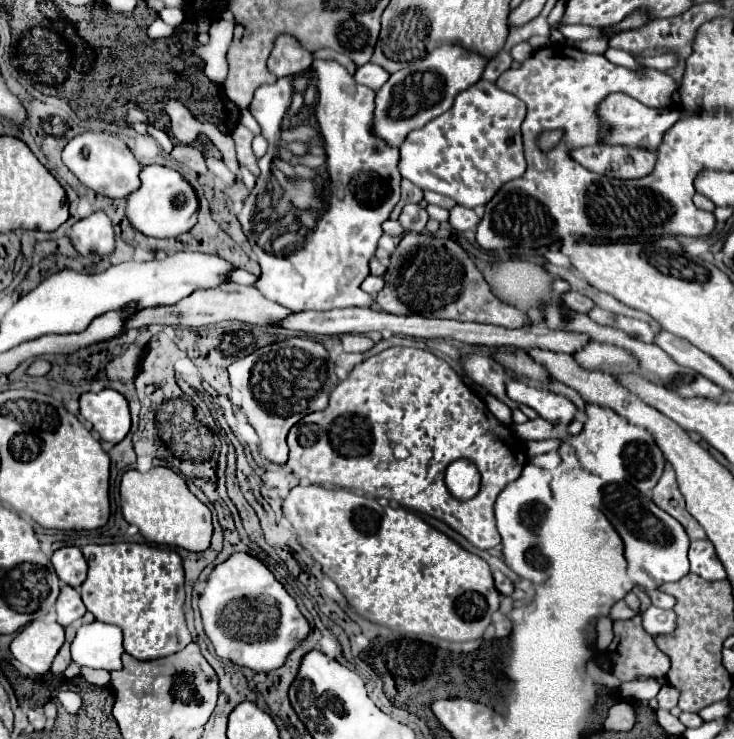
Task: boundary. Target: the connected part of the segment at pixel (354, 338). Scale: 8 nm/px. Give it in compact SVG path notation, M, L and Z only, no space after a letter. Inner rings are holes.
M345 335L341 339L341 345L343 345L343 351L347 351L347 353L365 353L375 343L365 335Z

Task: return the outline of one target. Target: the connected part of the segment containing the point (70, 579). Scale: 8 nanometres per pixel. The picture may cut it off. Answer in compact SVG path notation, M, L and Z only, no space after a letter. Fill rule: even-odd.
M61 547L51 557L59 579L79 589L87 577L87 561L79 547Z

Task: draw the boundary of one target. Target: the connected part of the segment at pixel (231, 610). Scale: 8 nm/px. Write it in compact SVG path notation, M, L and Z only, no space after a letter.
M235 553L211 571L207 587L199 597L199 611L205 635L213 643L215 653L255 673L281 667L293 647L309 633L309 623L293 597L259 559L247 553Z

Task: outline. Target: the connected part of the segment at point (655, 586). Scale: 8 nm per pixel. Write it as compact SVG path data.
M621 481L607 485L603 491L603 501L599 511L611 521L625 543L625 559L629 563L627 573L637 573L637 585L641 585L651 597L653 605L671 609L675 605L673 597L665 597L659 587L669 581L677 581L681 573L689 573L689 537L679 521L661 511L651 499L641 495L631 483Z

